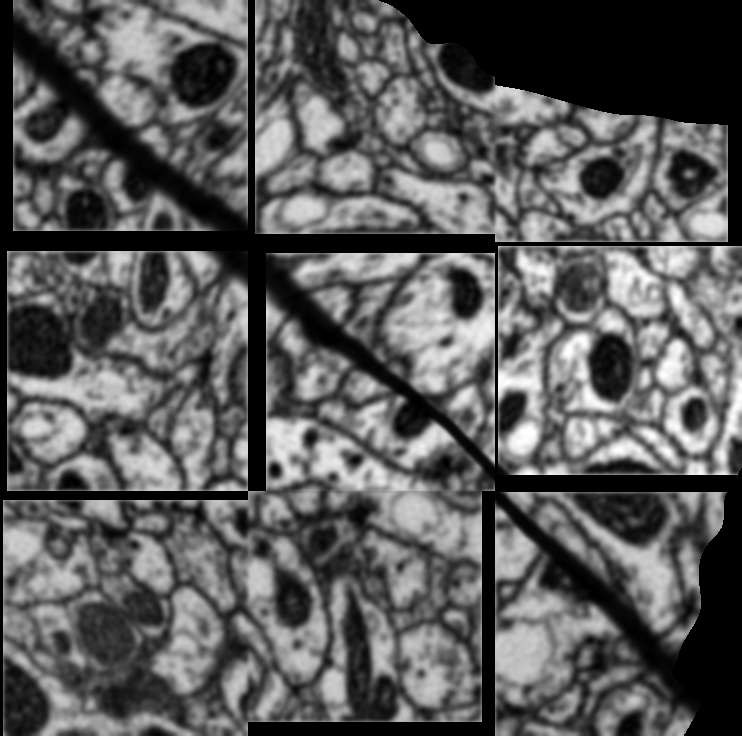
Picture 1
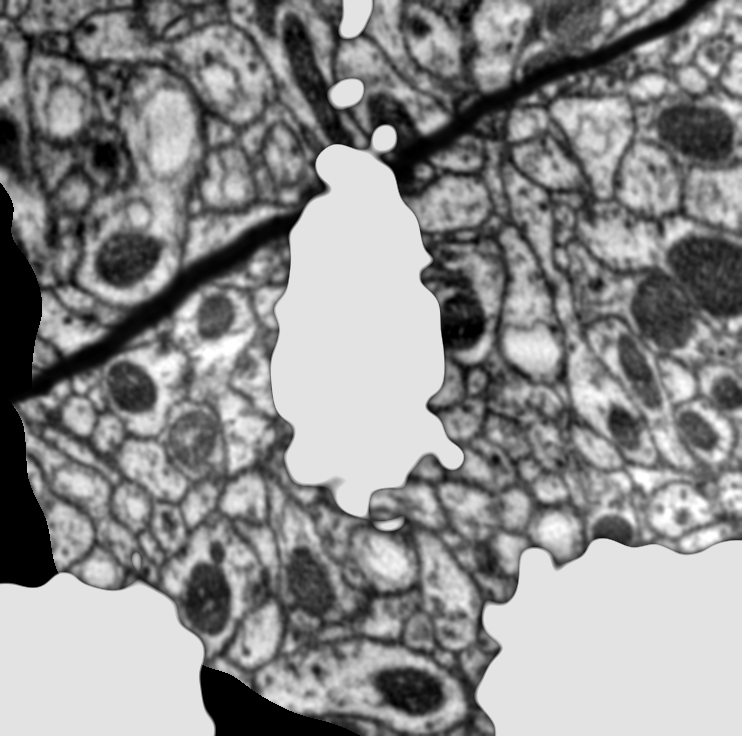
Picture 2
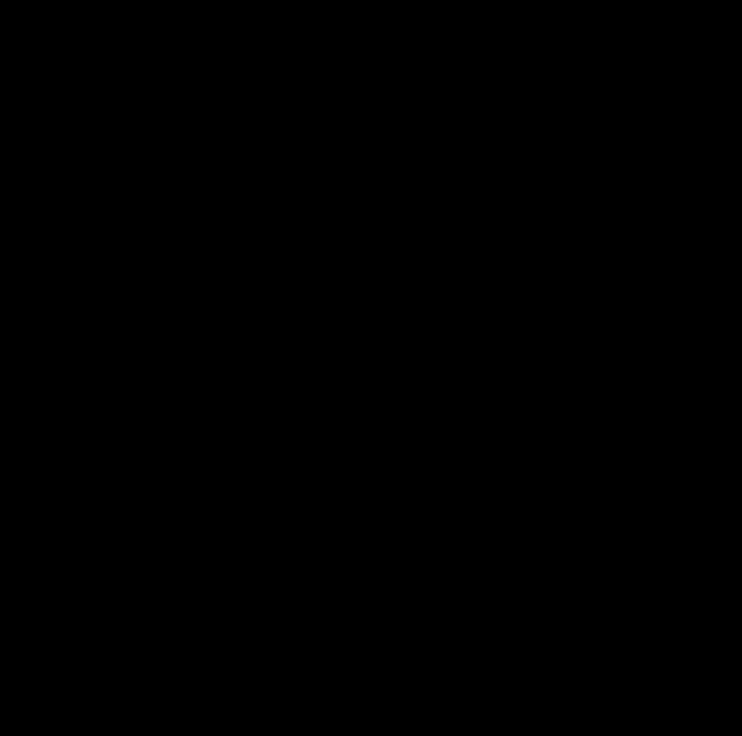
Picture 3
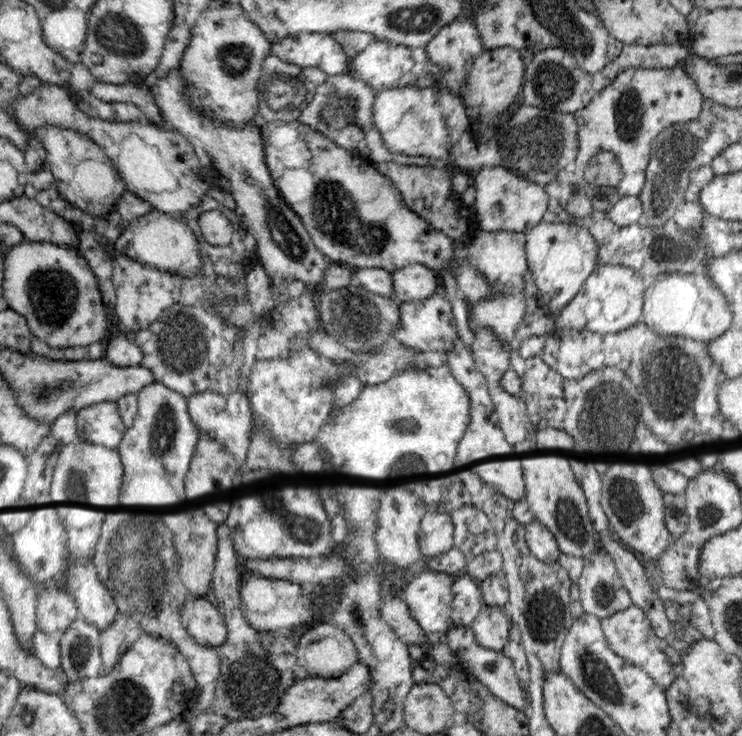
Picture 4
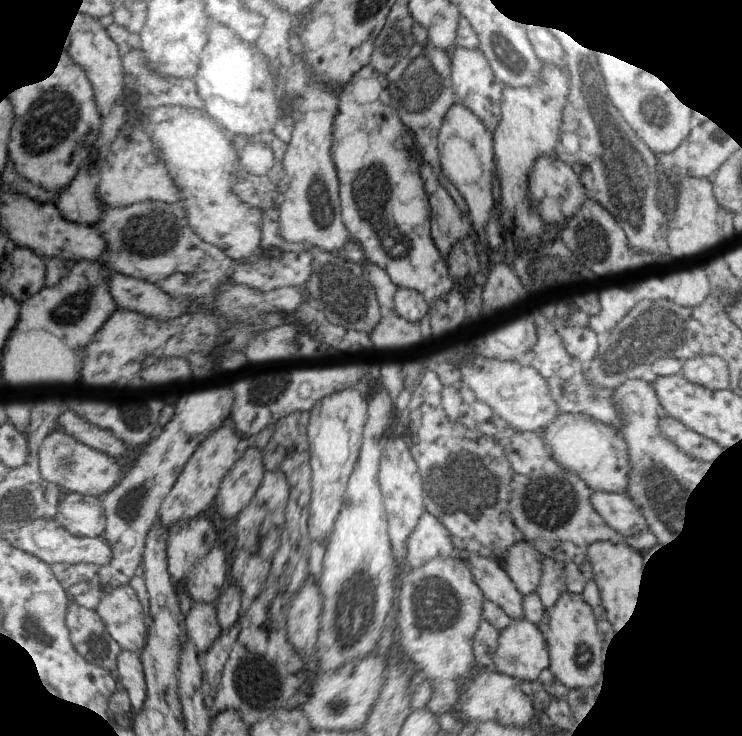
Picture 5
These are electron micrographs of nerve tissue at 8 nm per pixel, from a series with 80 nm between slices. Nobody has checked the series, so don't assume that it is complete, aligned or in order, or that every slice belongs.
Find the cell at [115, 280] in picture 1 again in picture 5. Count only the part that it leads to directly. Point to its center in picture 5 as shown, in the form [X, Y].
[429, 538]

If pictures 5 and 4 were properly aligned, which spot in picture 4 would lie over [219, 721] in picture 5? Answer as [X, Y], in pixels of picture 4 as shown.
[539, 681]

